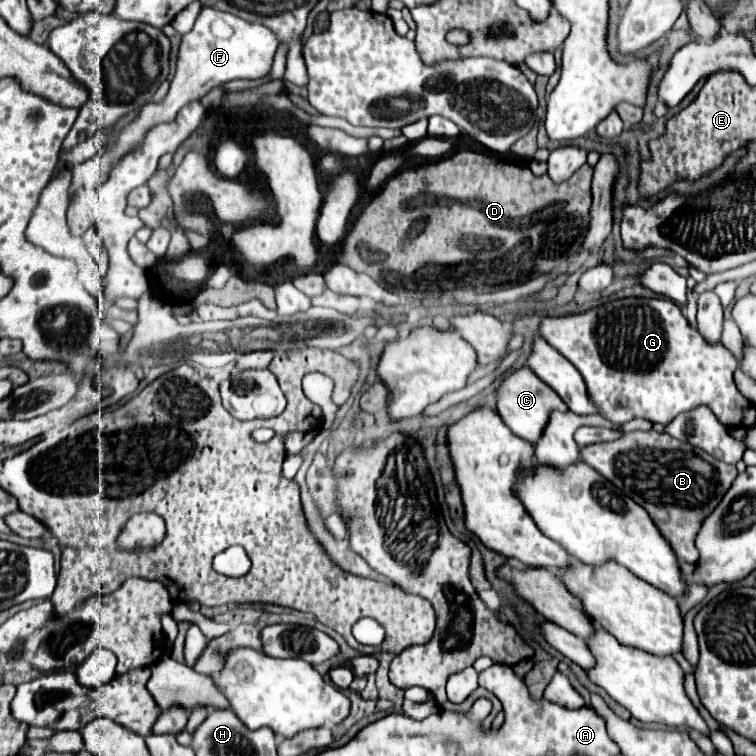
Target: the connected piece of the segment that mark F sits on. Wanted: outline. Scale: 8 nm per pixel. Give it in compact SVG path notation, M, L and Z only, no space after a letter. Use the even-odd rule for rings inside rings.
M202 6L194 28L182 36L178 60L176 60L176 72L170 82L170 90L168 90L166 98L162 102L144 104L138 110L136 118L118 132L114 144L110 144L110 148L104 154L96 154L90 160L72 168L72 182L68 186L70 202L80 192L80 188L100 188L100 184L104 180L108 180L108 168L112 168L112 164L116 164L116 156L124 156L124 152L128 152L128 148L136 148L136 144L140 144L140 136L144 136L144 132L148 132L148 128L154 128L156 124L162 124L168 120L174 120L178 110L184 104L188 104L192 100L200 100L204 94L210 92L210 88L222 86L232 80L264 78L270 72L272 56L276 54L276 48L278 48L276 44L278 44L278 40L276 40L274 32L270 32L266 26L240 20L234 14L220 12L210 6Z

